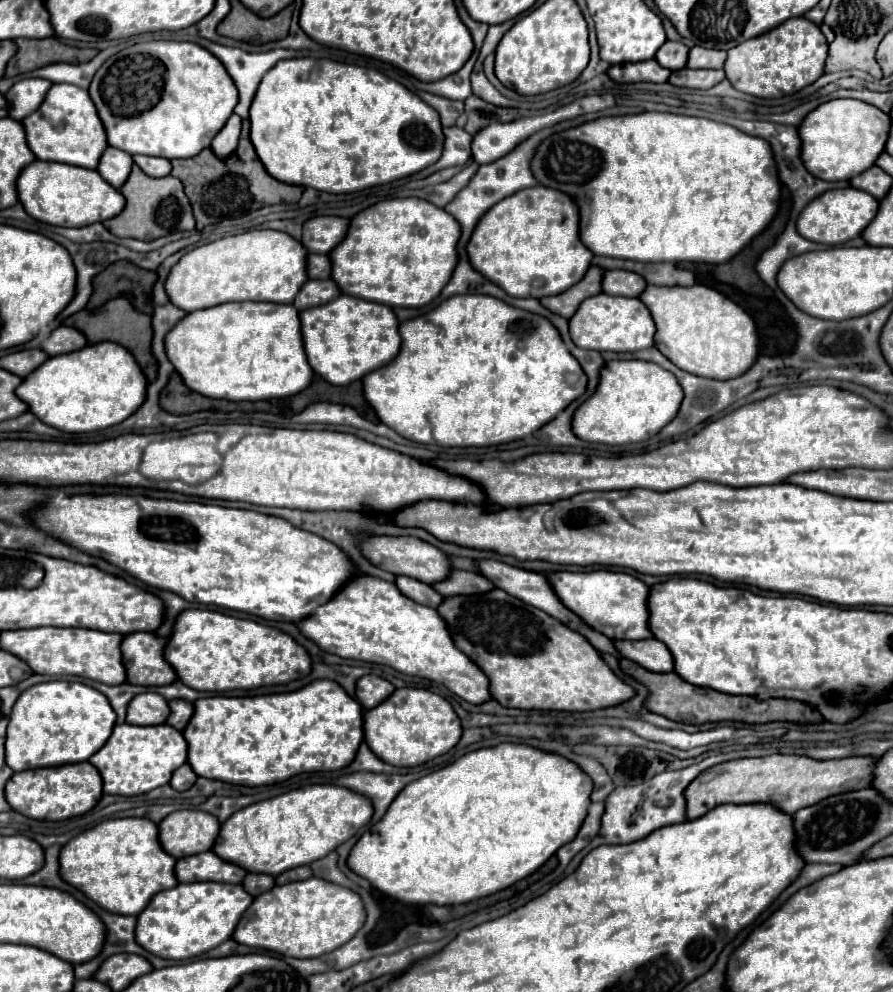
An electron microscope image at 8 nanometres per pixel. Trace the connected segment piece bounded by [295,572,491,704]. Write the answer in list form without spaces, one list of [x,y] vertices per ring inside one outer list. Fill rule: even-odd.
[[[361,572],[351,576],[329,602],[311,616],[297,620],[295,626],[321,650],[341,658],[385,664],[397,672],[439,682],[471,704],[491,698],[487,676],[453,646],[445,622],[437,618],[437,610],[405,598],[395,584],[377,576]]]

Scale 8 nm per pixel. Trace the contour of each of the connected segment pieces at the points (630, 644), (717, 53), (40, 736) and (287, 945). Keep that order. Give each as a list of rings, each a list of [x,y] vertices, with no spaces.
[[[645,638],[645,640],[613,640],[615,650],[627,658],[639,664],[645,670],[653,672],[669,672],[673,670],[673,656],[669,648],[655,640],[655,638]]]
[[[695,46],[689,52],[687,66],[689,68],[723,68],[723,66],[711,66],[711,64],[717,64],[717,62],[725,64],[725,58],[727,58],[727,52],[723,50],[707,50],[707,48]]]
[[[63,680],[35,684],[13,706],[7,726],[5,762],[13,772],[83,762],[107,742],[113,724],[115,712],[109,700],[95,688]]]
[[[309,878],[275,886],[257,896],[245,910],[245,918],[239,920],[233,938],[239,944],[279,952],[283,956],[315,958],[349,942],[365,920],[367,912],[357,892],[321,878]]]

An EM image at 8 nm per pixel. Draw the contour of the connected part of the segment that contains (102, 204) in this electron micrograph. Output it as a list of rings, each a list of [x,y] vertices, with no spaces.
[[[43,160],[31,162],[31,166],[23,168],[17,180],[17,190],[19,200],[25,206],[27,214],[33,216],[35,220],[53,226],[81,228],[115,218],[125,208],[125,196],[109,182],[105,182],[97,170],[87,170],[61,162],[43,162]]]

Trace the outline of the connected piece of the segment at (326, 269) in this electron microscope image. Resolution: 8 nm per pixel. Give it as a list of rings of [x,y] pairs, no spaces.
[[[309,254],[309,276],[331,278],[331,260],[321,254]]]

